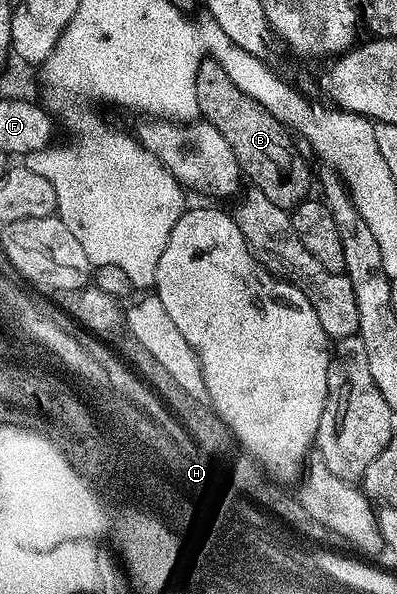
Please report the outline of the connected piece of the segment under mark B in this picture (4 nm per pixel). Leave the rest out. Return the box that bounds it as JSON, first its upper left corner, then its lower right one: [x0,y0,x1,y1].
[197,59,313,211]

